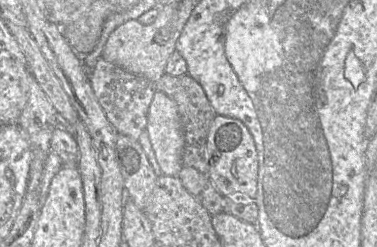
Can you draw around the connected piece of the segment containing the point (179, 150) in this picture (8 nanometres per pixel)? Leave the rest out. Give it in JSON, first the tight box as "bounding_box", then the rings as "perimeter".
{"bounding_box":[145,91,185,176],"perimeter":[[[155,91],[145,130],[163,175],[177,176],[185,144],[177,105],[165,93]]]}

